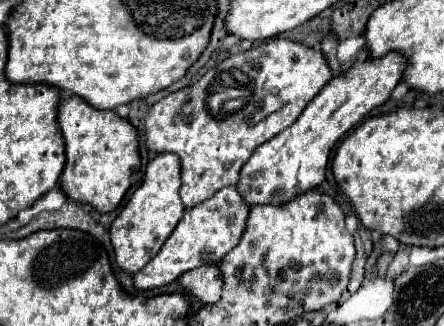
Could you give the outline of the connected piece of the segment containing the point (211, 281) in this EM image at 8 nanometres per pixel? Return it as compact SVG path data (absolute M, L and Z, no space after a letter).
M199 266L179 278L181 286L197 296L203 304L215 304L221 296L223 276L219 266Z

